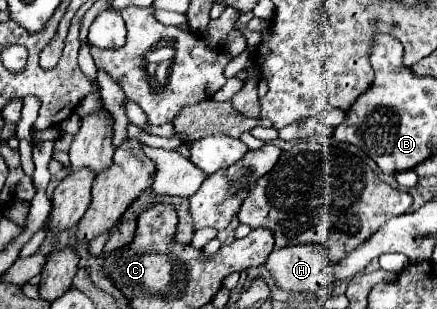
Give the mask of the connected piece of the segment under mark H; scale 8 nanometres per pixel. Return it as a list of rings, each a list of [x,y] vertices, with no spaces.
[[[316,243],[286,245],[282,249],[274,249],[266,259],[266,267],[272,273],[278,287],[282,287],[286,291],[314,293],[320,287],[326,287],[334,281],[334,265],[328,261],[328,249],[324,245],[316,245]]]

